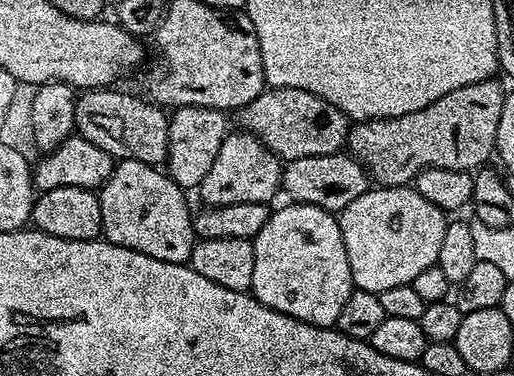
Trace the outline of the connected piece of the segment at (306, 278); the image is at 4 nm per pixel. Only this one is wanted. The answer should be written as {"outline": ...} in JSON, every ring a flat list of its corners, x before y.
{"outline":[[286,203,286,208,270,211,267,226,254,236,253,253,255,254,255,278,251,294,263,306,271,310,279,310,279,314,287,314,299,322,307,322,311,326,332,328,337,323,339,313,351,298,353,279,351,266,347,262,347,246,343,246,340,219,334,213,310,204]]}

